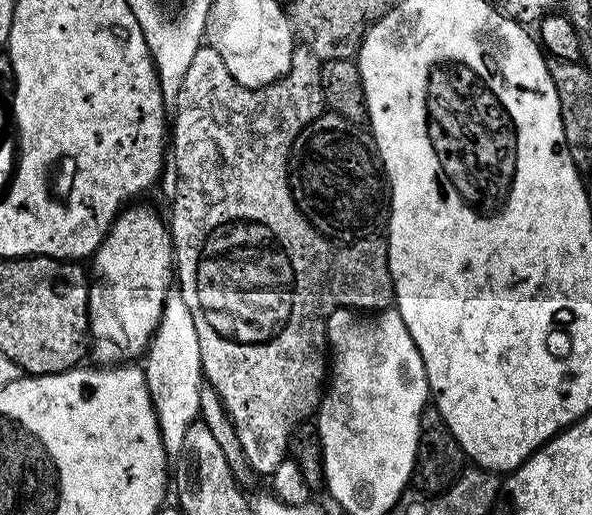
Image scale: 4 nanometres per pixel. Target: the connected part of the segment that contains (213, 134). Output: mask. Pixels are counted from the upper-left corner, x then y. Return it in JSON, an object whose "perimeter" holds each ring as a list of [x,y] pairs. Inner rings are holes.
{"perimeter":[[[202,47],[195,51],[195,57],[188,64],[187,75],[183,78],[175,111],[171,114],[171,165],[177,182],[173,185],[173,210],[167,213],[167,224],[173,238],[175,258],[175,281],[191,319],[195,319],[195,335],[199,335],[201,370],[208,388],[219,395],[247,455],[247,463],[254,474],[272,475],[290,452],[292,431],[301,422],[308,422],[316,414],[321,403],[323,390],[327,385],[327,322],[336,309],[354,311],[380,311],[394,304],[393,276],[389,270],[389,246],[377,235],[370,235],[356,241],[342,243],[325,237],[299,211],[289,186],[289,152],[302,129],[306,129],[326,108],[321,86],[321,60],[310,49],[297,47],[293,50],[291,67],[275,83],[261,89],[248,89],[236,81],[227,71],[227,63],[219,51]]]}

